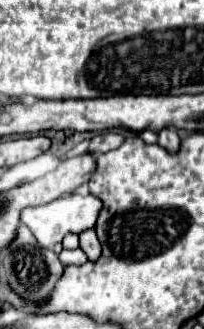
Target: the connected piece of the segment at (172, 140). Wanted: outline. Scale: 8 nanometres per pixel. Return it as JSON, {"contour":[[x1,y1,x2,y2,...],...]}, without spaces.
{"contour":[[165,128,165,130,159,134,157,144,159,144,161,148,169,150,169,152,177,152,179,146,181,146,181,140,179,140,179,136,177,136,177,130,173,130,173,128]]}

